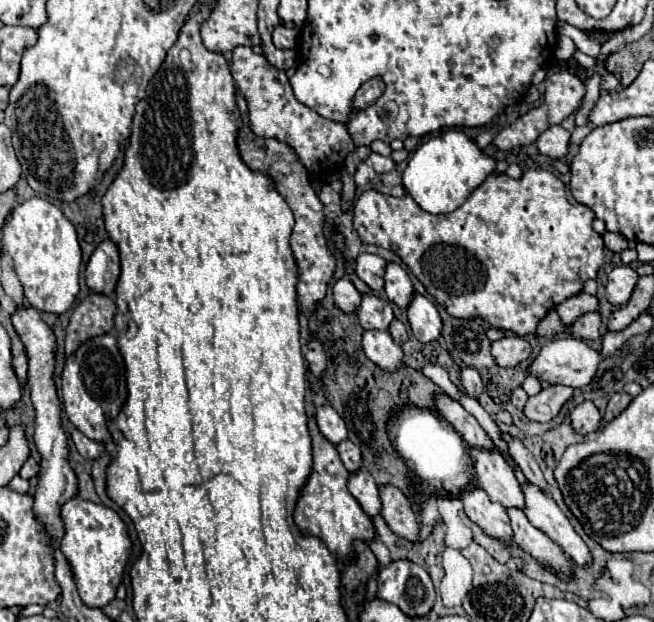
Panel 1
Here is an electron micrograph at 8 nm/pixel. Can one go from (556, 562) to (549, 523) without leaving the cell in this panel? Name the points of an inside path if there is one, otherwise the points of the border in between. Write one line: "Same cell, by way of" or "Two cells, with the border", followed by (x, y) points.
Two cells, with the border (523, 509), (532, 526), (542, 530), (544, 534), (547, 534), (556, 542), (575, 565)

